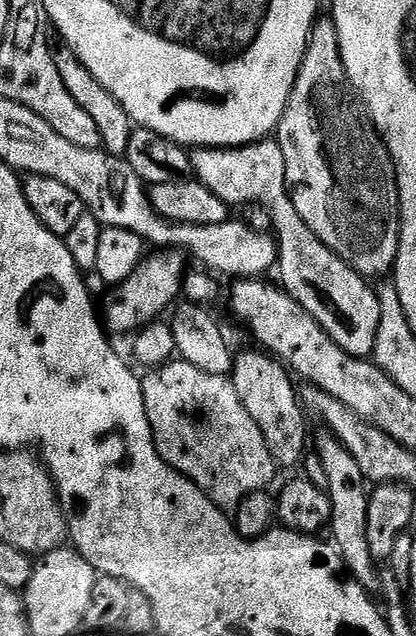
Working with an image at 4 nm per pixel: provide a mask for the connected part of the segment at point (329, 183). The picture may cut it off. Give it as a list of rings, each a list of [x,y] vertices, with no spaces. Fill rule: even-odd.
[[[320,16],[311,26],[311,37],[307,40],[307,53],[303,57],[291,98],[283,112],[283,118],[279,121],[277,140],[281,147],[281,155],[285,155],[285,175],[291,201],[297,207],[297,215],[305,219],[305,223],[315,232],[317,239],[321,239],[321,243],[329,246],[338,257],[348,261],[363,277],[376,279],[375,277],[381,276],[382,273],[390,274],[395,268],[399,250],[399,179],[395,174],[395,161],[387,150],[383,137],[375,129],[375,121],[371,118],[371,112],[364,105],[363,98],[359,96],[355,86],[351,84],[350,78],[347,77],[346,65],[339,46],[339,32],[330,16]]]

